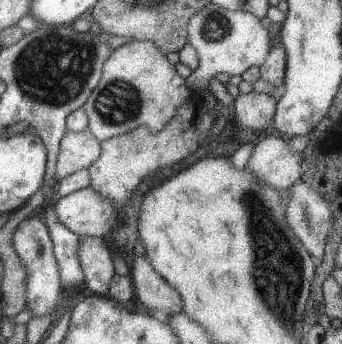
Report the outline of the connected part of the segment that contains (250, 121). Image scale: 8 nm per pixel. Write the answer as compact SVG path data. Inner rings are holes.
M251 91L240 93L234 101L236 124L244 129L263 133L268 126L272 126L277 112L277 99L272 95Z

